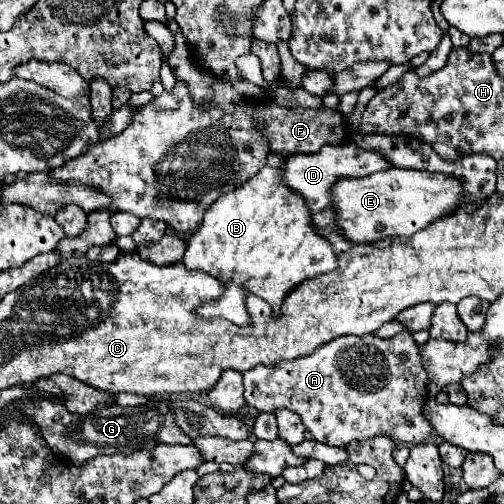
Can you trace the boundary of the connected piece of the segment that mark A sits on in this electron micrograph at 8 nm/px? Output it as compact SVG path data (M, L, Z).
M376 334L364 336L340 336L322 344L316 352L282 360L274 366L256 366L244 372L244 398L258 412L274 412L288 408L300 414L304 426L312 432L314 440L328 446L348 446L354 440L366 440L372 436L388 436L396 442L422 444L430 438L430 422L422 414L422 406L428 396L428 374L422 368L418 344L410 334L396 334L392 338L380 338Z

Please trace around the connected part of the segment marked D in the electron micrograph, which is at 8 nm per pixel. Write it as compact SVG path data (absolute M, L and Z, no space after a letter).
M344 140L344 142L334 144L334 146L322 146L314 154L290 156L288 162L284 164L284 170L286 170L284 184L290 186L292 190L296 190L298 194L302 194L308 200L308 208L312 212L320 212L320 210L332 206L330 190L334 188L334 182L348 178L348 176L350 178L370 176L374 172L382 172L388 168L390 168L390 162L386 162L386 158L382 158L382 154L378 154L376 150L362 150L356 142Z

